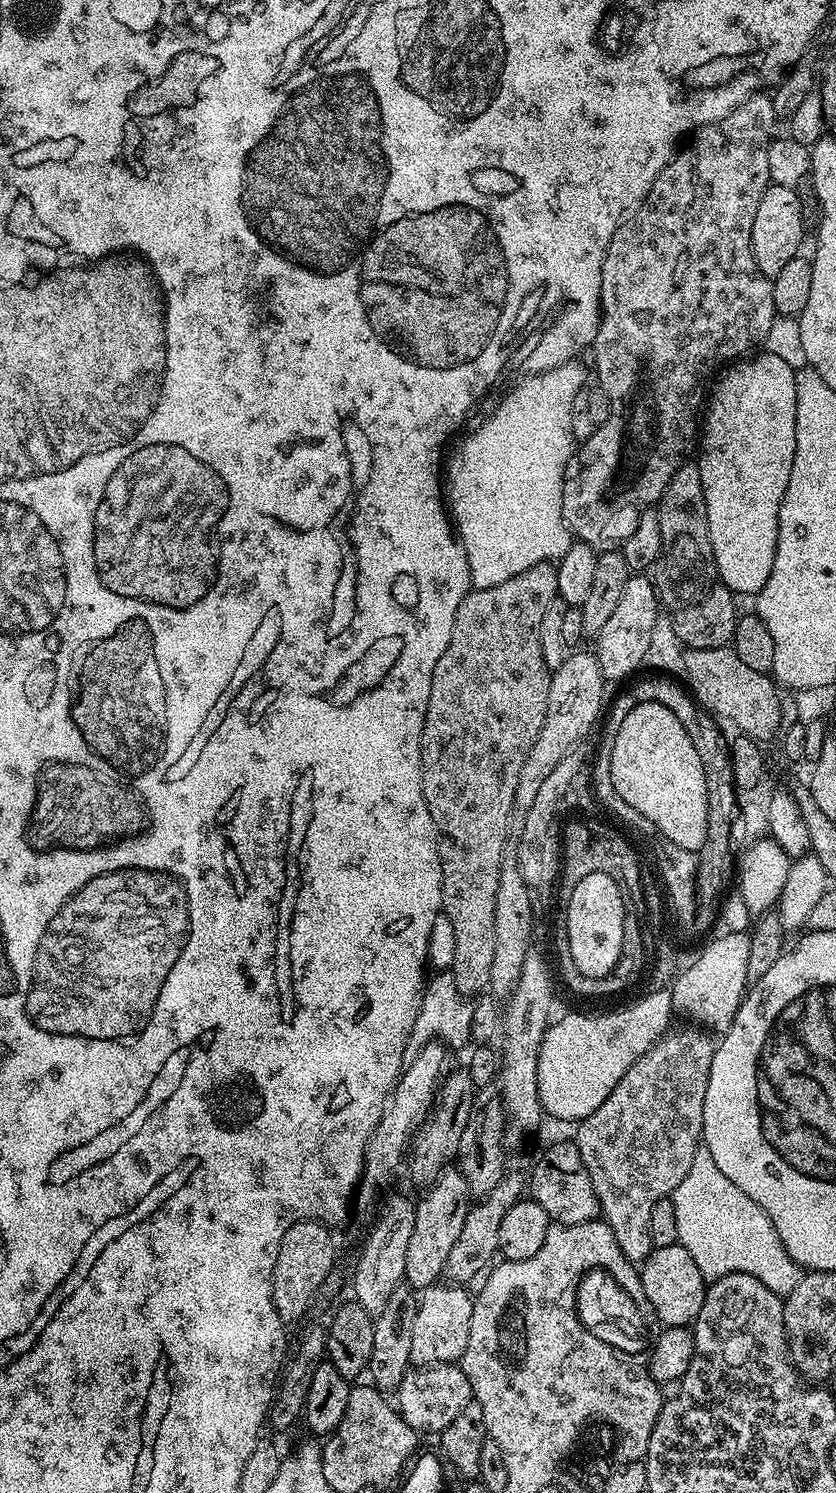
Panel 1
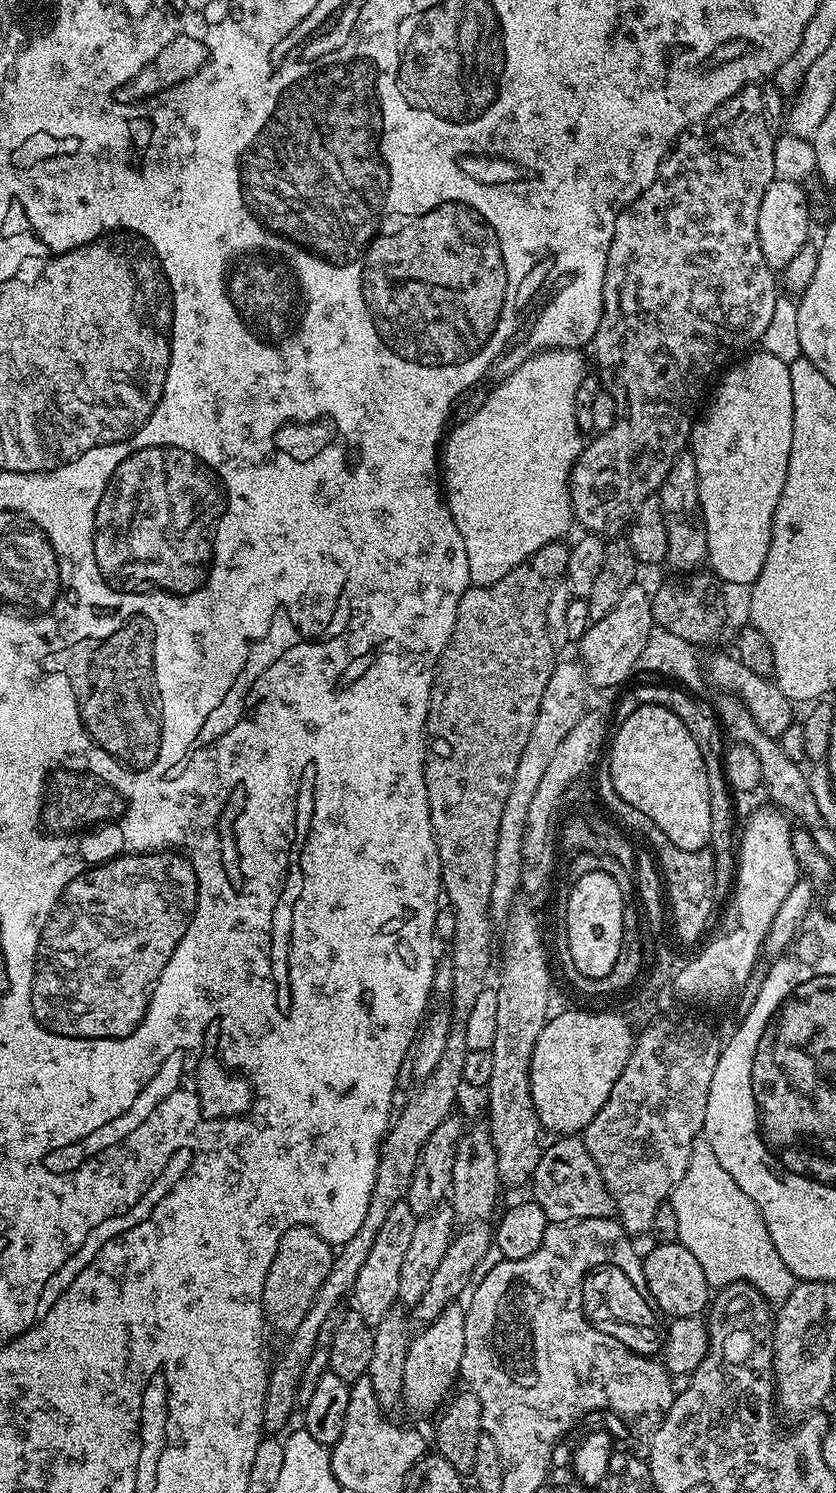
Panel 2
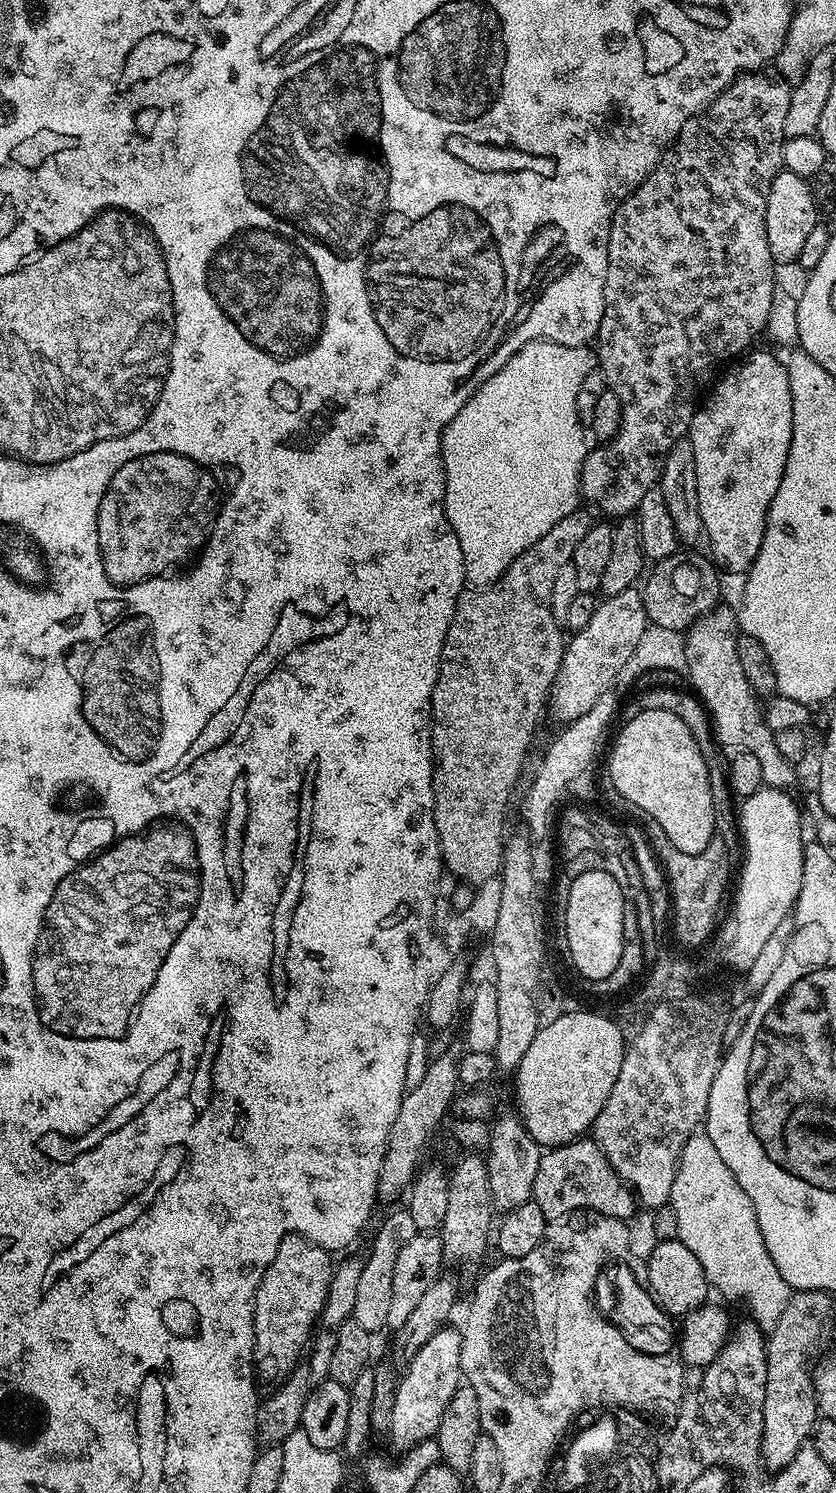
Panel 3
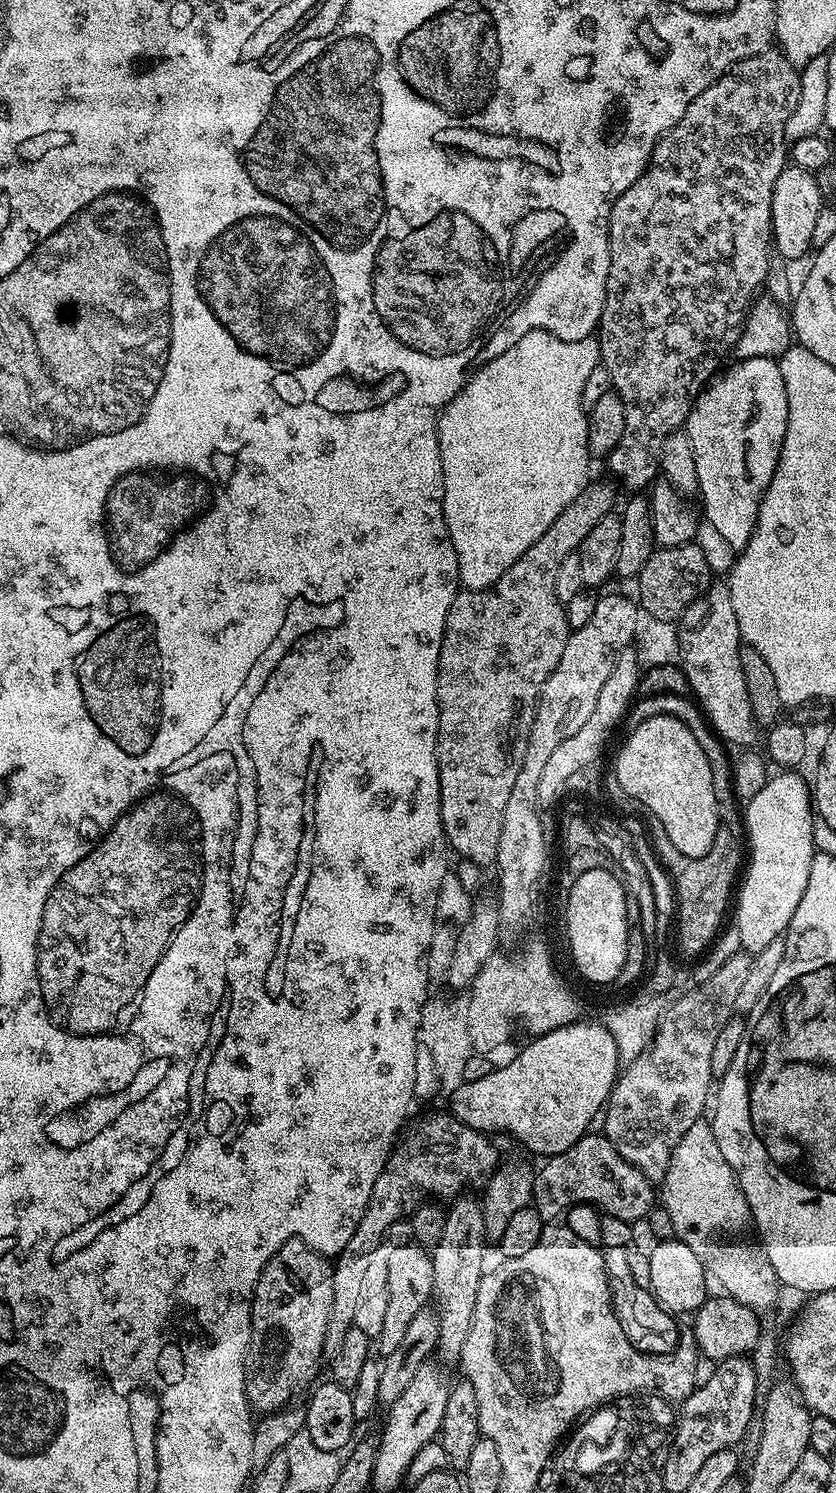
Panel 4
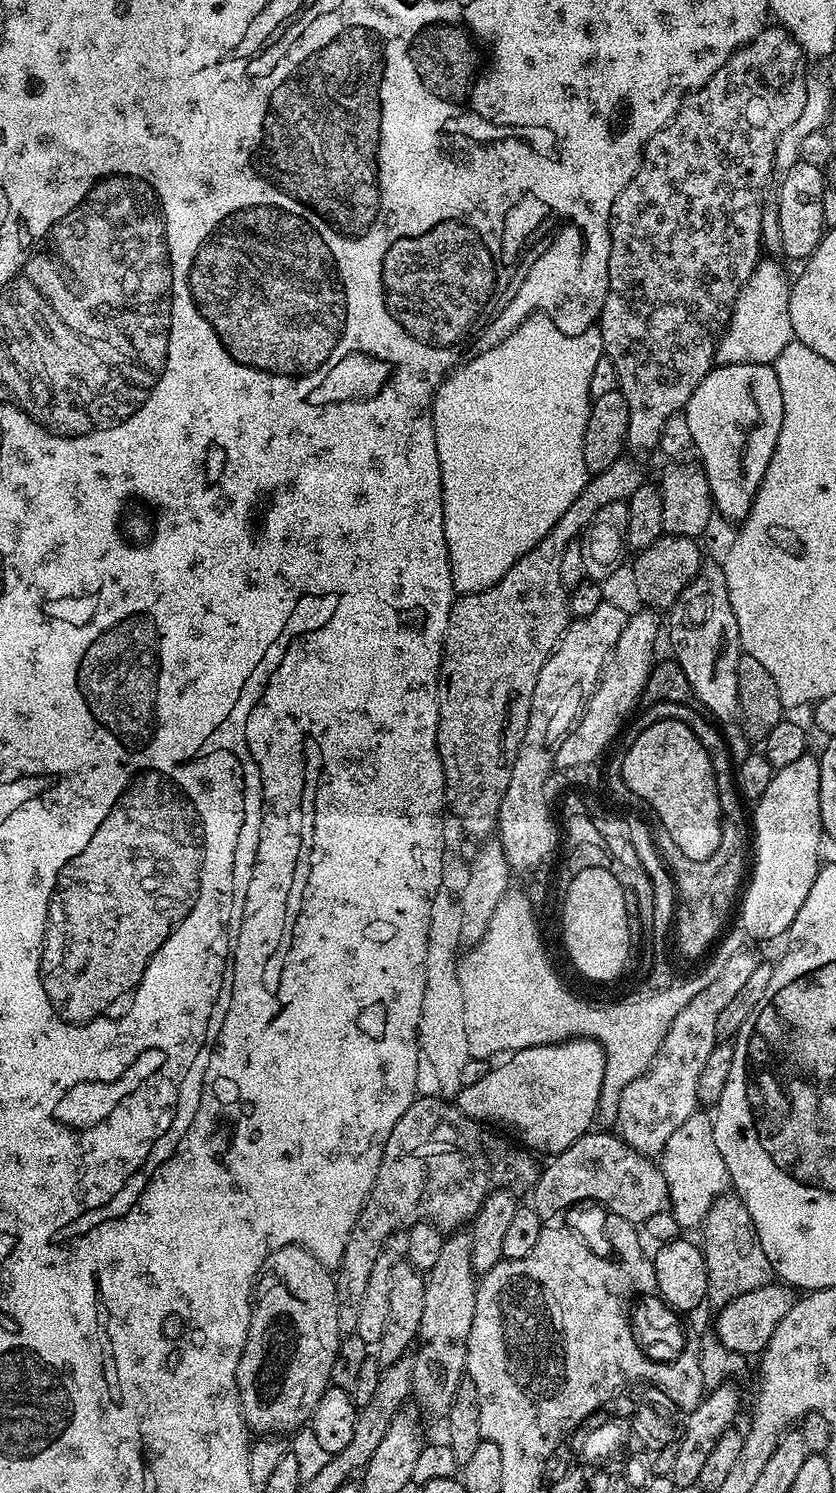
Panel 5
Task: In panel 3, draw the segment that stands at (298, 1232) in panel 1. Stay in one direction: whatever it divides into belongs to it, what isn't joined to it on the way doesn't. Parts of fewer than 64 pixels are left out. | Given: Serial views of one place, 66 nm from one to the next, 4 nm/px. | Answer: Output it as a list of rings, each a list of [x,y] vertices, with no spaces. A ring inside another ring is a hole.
[[[289,1234],[282,1238],[274,1258],[262,1274],[262,1282],[256,1291],[256,1303],[252,1309],[252,1363],[255,1375],[261,1381],[279,1382],[301,1363],[313,1339],[320,1311],[324,1309],[333,1271],[334,1260],[325,1245],[316,1244],[299,1234]]]

